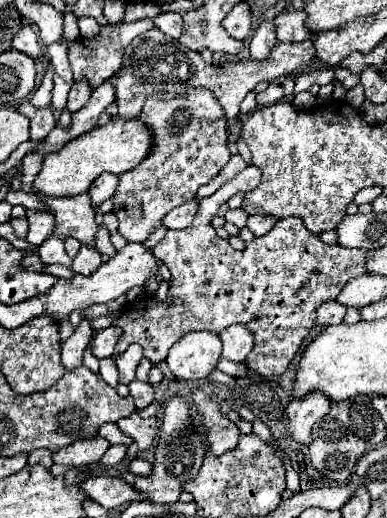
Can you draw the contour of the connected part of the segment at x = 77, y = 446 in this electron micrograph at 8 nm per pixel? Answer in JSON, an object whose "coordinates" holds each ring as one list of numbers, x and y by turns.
{"coordinates":[[100,436,86,438,86,440,76,440,74,444,64,446,58,452,54,452,54,462,74,466,74,468,92,466,92,464,100,462,100,458,104,456,104,452,108,448,110,448,110,442,100,438]]}

